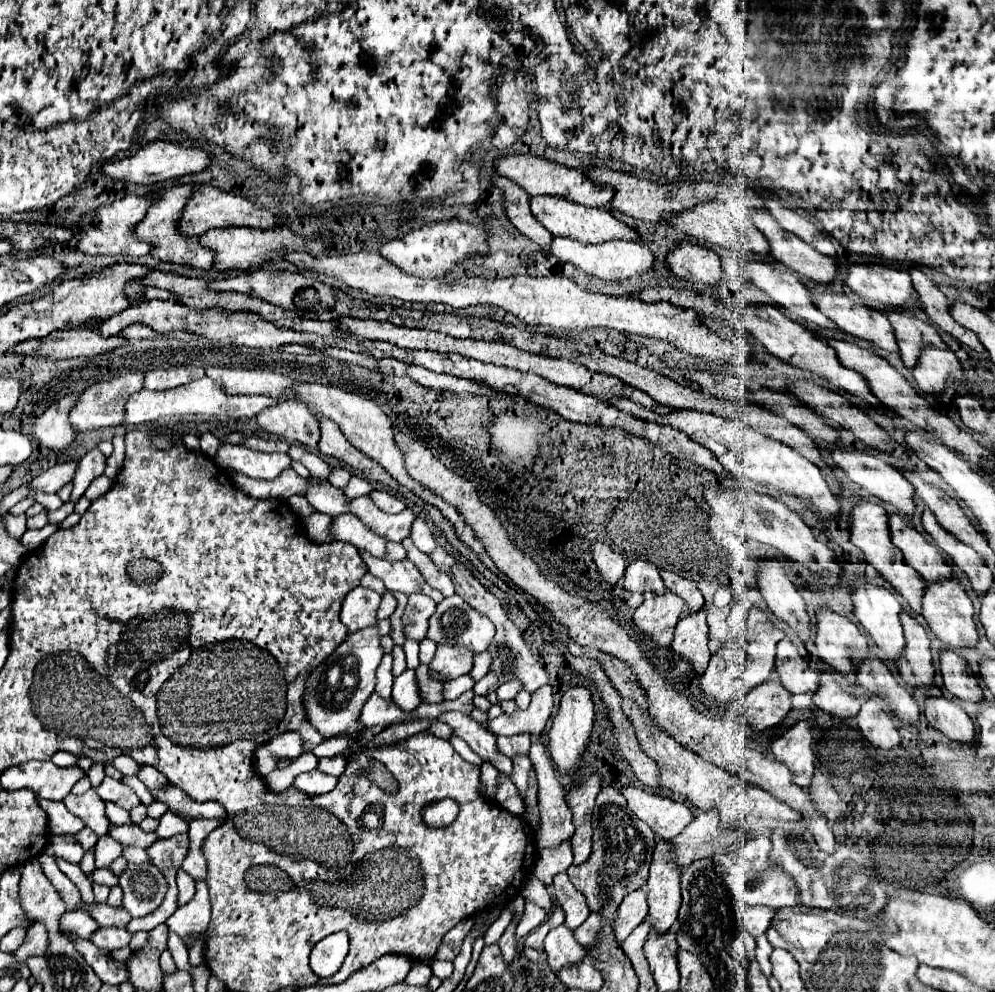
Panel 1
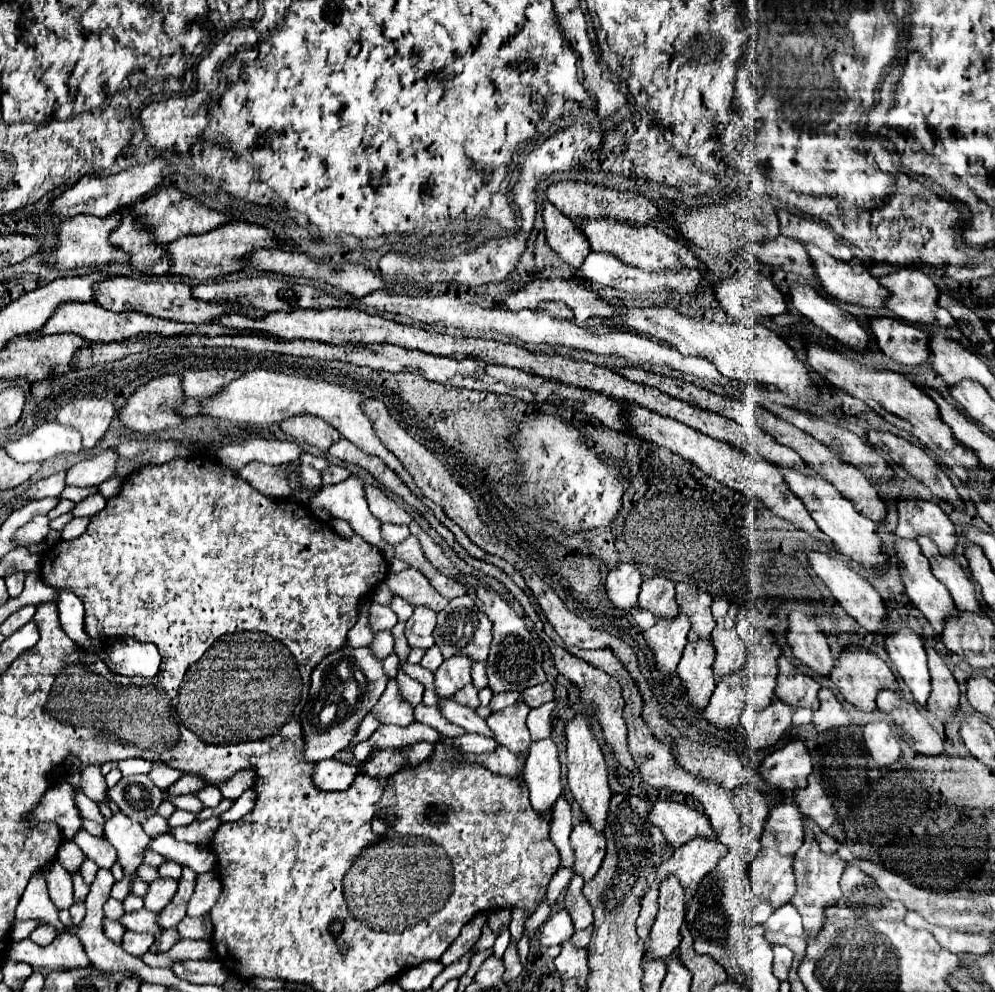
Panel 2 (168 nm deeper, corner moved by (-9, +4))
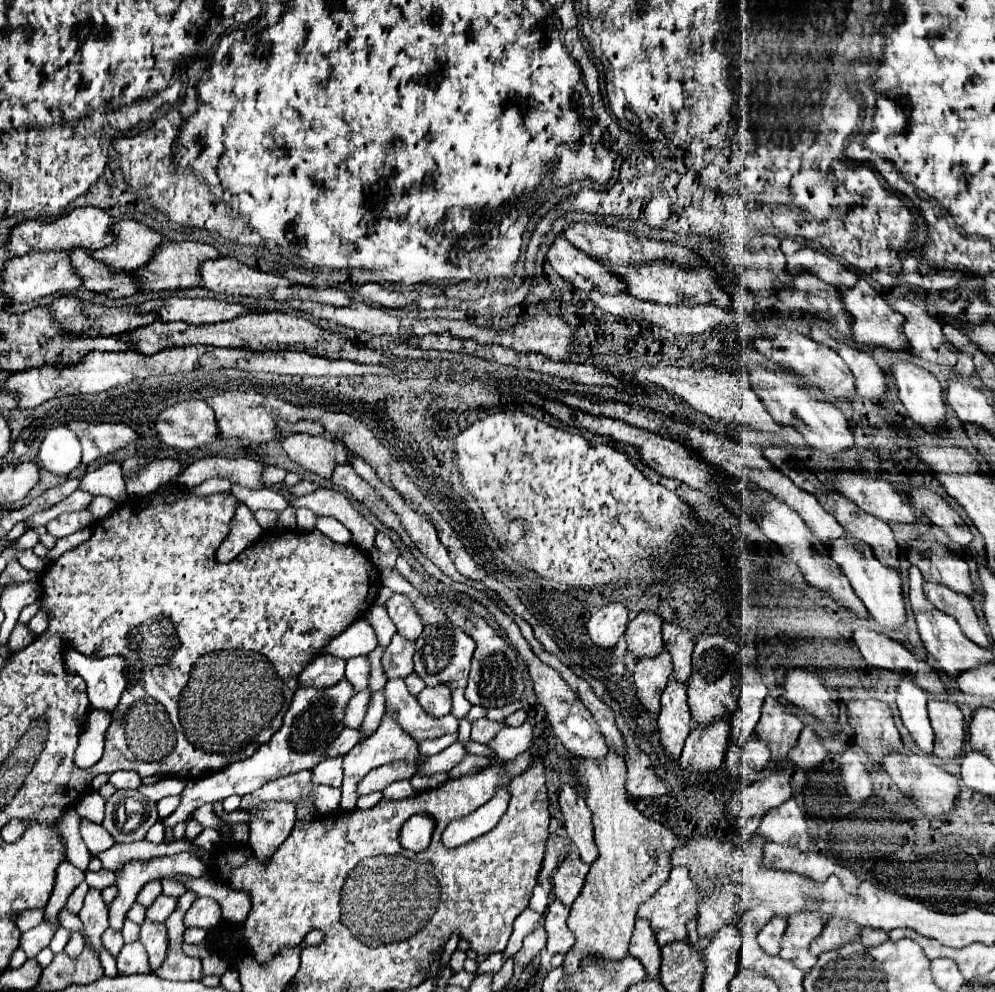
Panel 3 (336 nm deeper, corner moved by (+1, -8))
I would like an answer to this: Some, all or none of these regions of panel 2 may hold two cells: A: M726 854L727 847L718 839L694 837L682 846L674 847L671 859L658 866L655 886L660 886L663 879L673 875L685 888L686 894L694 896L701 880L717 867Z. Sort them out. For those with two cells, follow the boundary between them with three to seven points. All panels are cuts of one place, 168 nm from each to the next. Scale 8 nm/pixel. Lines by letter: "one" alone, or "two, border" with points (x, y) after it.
A: one

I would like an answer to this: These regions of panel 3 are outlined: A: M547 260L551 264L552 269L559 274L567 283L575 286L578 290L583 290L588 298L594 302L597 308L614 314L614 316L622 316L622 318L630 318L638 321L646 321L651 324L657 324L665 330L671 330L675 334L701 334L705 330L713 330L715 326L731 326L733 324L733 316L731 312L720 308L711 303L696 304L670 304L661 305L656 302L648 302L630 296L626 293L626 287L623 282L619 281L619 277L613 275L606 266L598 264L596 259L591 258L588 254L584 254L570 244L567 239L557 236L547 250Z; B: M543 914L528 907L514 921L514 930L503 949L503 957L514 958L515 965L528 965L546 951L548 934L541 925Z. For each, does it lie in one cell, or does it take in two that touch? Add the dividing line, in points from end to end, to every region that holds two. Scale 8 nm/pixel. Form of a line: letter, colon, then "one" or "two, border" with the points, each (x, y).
A: two, border (586, 293), (593, 288), (605, 292), (617, 293), (620, 291), (625, 293)
B: two, border (540, 924), (528, 934), (523, 940), (521, 947), (512, 957)

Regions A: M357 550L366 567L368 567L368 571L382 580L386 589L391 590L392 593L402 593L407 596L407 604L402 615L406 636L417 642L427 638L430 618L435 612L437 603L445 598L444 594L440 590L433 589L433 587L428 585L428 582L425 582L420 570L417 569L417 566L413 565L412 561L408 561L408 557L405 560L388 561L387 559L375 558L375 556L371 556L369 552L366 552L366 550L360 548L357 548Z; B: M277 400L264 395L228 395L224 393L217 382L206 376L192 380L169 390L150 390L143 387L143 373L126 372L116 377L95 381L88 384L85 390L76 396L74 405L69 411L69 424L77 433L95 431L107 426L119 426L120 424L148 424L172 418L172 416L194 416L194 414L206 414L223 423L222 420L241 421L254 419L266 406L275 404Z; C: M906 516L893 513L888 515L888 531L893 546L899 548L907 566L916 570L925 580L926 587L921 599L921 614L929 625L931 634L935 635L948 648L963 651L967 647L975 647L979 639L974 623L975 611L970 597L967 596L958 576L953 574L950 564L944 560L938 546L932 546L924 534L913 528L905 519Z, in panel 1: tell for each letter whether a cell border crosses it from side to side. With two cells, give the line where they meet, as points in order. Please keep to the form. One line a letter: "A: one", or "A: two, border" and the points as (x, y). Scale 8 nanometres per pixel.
A: two, border (407, 596), (410, 593), (423, 592), (436, 603)
B: two, border (142, 386), (123, 403), (123, 423)
C: two, border (953, 575), (940, 581), (925, 582)

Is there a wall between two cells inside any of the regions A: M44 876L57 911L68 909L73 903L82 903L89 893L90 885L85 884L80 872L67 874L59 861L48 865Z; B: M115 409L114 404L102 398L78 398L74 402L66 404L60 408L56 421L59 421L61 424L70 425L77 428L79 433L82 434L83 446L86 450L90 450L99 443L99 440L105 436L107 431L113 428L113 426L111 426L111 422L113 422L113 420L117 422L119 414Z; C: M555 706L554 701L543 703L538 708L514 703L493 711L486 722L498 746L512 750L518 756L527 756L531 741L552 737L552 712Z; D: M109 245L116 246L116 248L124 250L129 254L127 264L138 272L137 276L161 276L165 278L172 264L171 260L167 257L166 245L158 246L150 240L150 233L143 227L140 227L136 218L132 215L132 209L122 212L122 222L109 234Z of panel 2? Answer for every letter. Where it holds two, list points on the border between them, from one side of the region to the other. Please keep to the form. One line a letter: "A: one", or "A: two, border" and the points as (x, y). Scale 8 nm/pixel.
A: two, border (70, 875), (73, 888), (72, 899), (74, 902)
B: one
C: two, border (532, 708), (525, 722), (531, 740)
D: one

